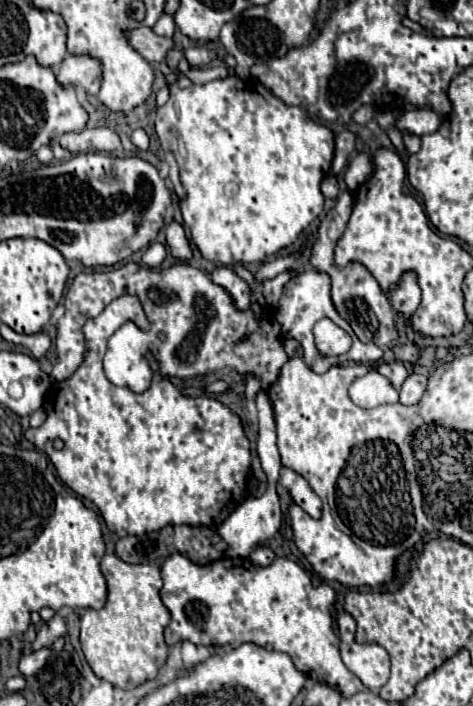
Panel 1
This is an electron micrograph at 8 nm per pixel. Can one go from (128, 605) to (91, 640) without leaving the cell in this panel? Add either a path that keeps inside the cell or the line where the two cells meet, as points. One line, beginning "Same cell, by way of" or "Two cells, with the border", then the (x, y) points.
Same cell, by way of (114, 633)

